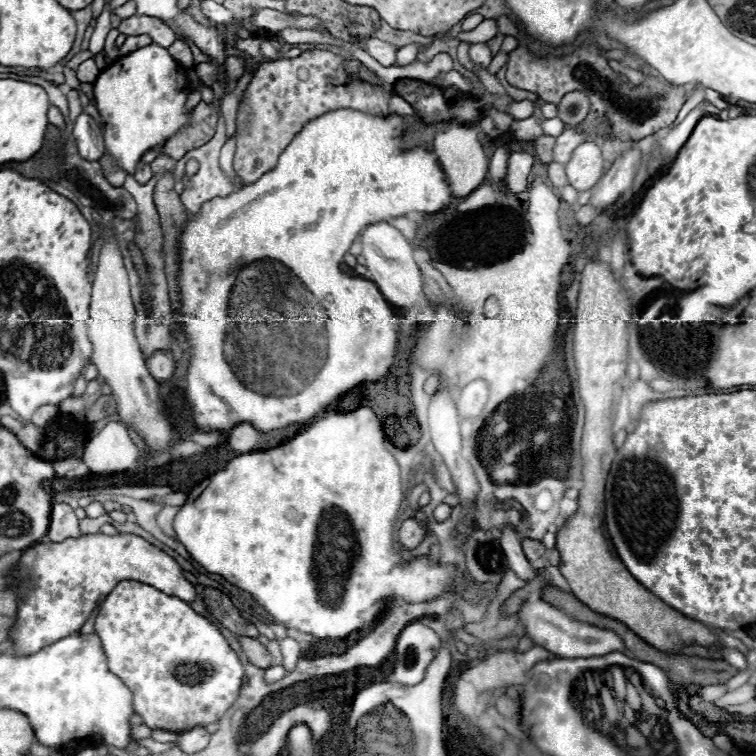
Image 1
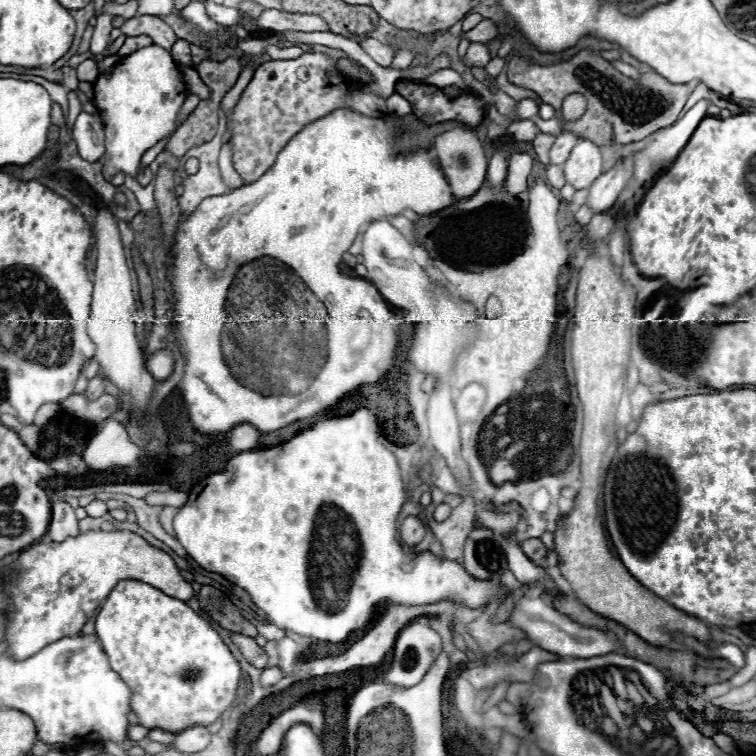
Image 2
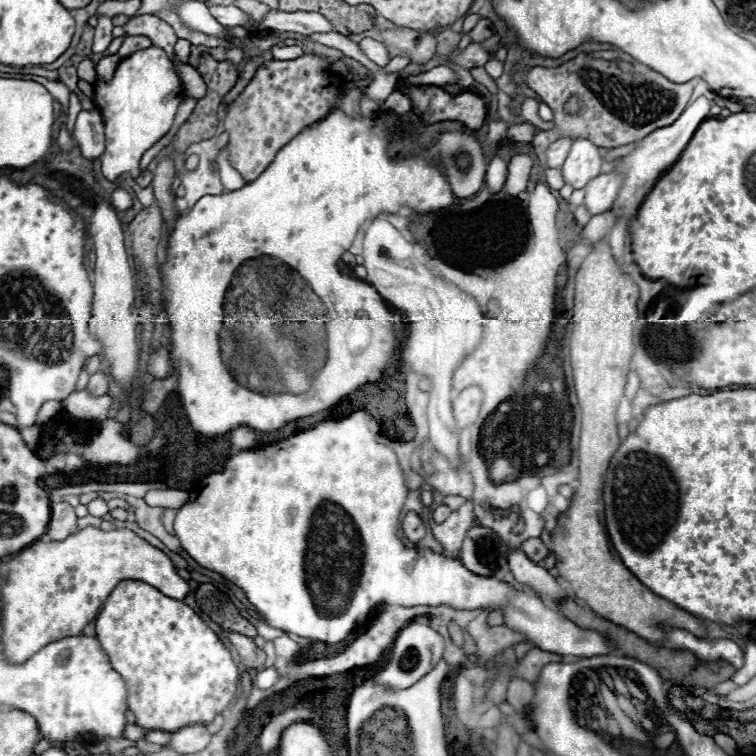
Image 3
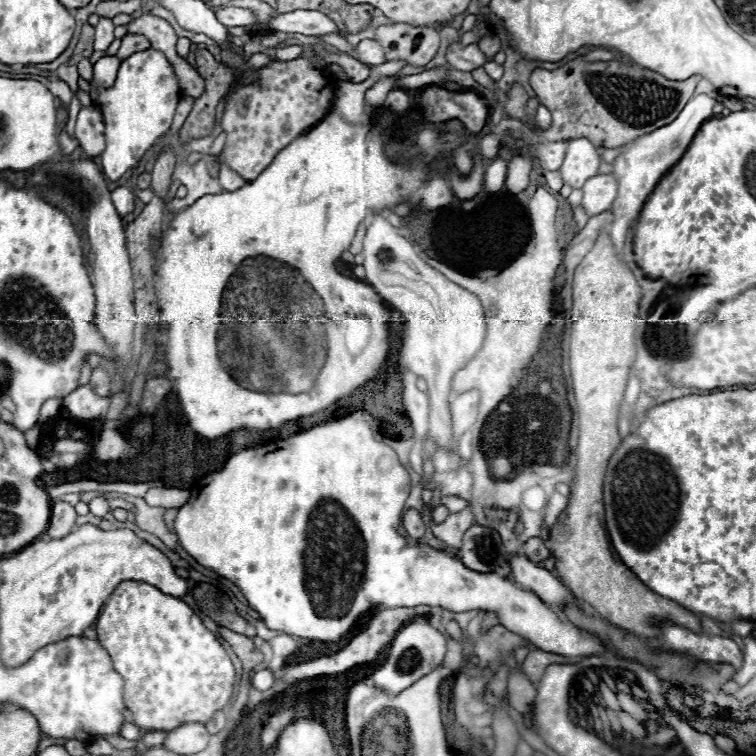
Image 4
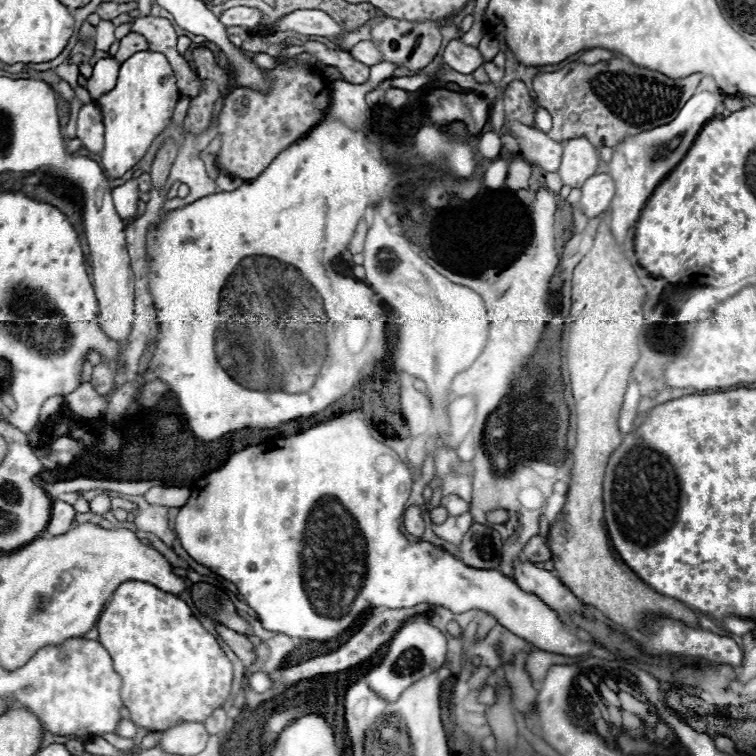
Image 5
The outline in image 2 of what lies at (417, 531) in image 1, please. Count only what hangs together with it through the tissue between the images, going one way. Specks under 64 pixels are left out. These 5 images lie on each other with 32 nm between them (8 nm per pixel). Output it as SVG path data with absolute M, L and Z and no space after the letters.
M406 516L406 520L402 522L400 526L400 532L402 532L402 542L408 544L408 546L416 546L424 534L426 534L426 528L424 524L420 522L418 516Z

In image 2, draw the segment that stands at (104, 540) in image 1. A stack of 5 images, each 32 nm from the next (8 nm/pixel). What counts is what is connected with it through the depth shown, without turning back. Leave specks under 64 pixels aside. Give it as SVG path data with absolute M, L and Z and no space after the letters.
M86 530L64 542L38 542L22 550L12 564L2 568L2 590L10 598L4 636L8 656L26 660L46 644L80 634L120 580L146 582L178 600L194 596L174 560L128 530Z

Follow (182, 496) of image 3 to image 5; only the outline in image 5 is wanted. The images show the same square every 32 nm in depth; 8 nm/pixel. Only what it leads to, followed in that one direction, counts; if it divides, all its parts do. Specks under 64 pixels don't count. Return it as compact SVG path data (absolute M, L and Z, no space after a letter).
M154 486L146 492L146 500L150 504L160 504L160 506L170 506L170 508L182 508L182 504L188 502L188 496L190 496L188 488Z

